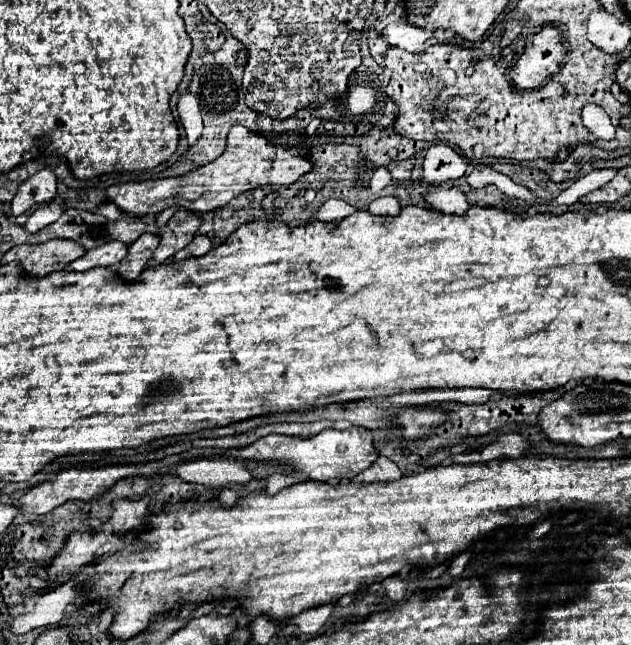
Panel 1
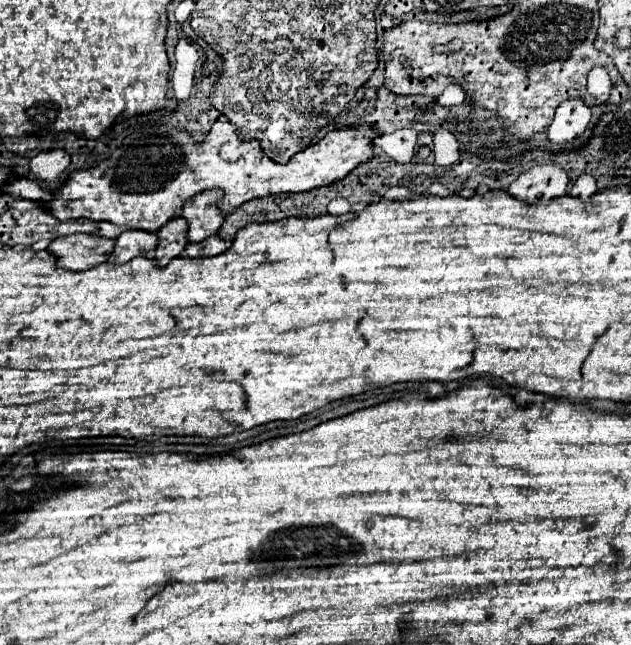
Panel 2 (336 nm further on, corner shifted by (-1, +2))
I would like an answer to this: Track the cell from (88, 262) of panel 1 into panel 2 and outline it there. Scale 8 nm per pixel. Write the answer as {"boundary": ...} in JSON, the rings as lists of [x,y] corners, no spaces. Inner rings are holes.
{"boundary":[[[125,231],[115,239],[115,251],[111,259],[115,263],[127,263],[133,257],[145,255],[157,247],[159,239],[157,233],[147,233],[147,231]]]}

